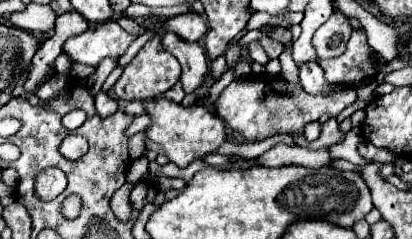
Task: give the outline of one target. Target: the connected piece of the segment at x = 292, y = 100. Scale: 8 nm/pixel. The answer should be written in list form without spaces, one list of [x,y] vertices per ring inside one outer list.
[[[265,76],[265,78],[247,78],[245,82],[237,82],[233,80],[219,96],[219,100],[215,102],[215,112],[219,118],[225,120],[225,124],[239,132],[243,138],[247,138],[249,142],[255,140],[265,140],[273,134],[279,132],[299,132],[303,134],[303,128],[307,122],[311,120],[319,120],[321,114],[329,114],[329,116],[337,116],[343,108],[347,108],[349,104],[353,104],[357,98],[355,90],[341,90],[335,94],[307,94],[305,90],[301,90],[299,84],[291,84],[281,80],[279,76]]]

